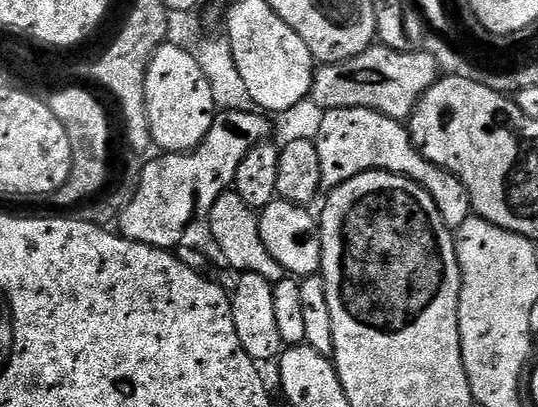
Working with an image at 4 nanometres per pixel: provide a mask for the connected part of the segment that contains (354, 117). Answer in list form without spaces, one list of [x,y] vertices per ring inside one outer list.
[[[329,108],[314,138],[321,161],[321,189],[330,190],[366,172],[392,172],[417,182],[437,202],[445,226],[460,228],[473,214],[469,190],[446,168],[429,162],[415,147],[406,123],[364,108]]]

